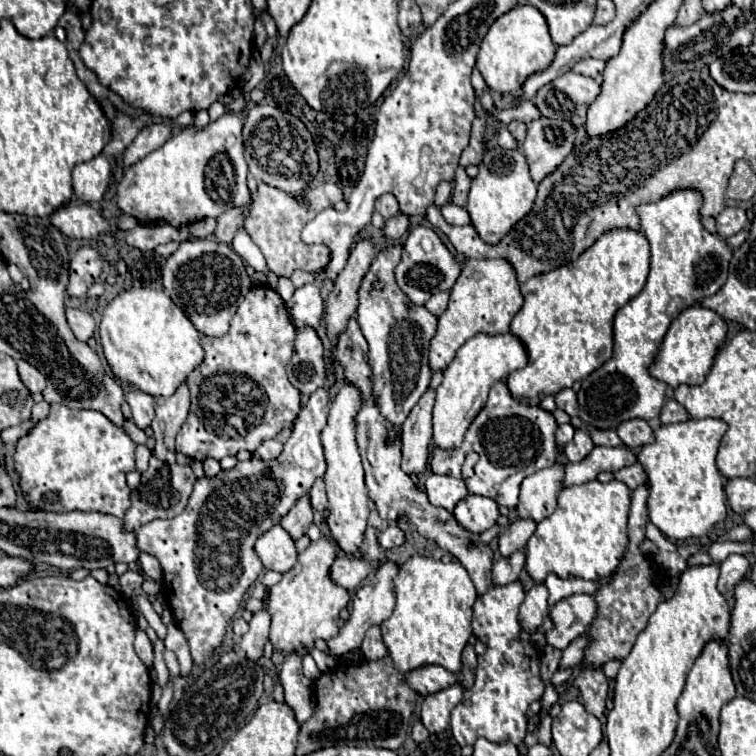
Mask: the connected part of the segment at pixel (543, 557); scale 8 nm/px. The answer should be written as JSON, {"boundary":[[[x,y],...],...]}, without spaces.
{"boundary":[[[588,481],[574,487],[564,487],[558,495],[558,507],[556,511],[540,521],[536,525],[534,535],[528,539],[526,545],[526,571],[536,583],[544,583],[548,573],[556,573],[562,579],[568,577],[580,577],[588,581],[596,581],[600,577],[610,575],[618,563],[622,561],[628,535],[626,535],[626,521],[628,521],[628,509],[630,509],[630,489],[622,481]]]}

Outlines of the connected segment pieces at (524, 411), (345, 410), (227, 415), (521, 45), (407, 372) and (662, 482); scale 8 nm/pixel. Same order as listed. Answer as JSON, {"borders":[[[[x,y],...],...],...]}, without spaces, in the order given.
{"borders":[[[[500,381],[490,389],[486,405],[468,427],[462,447],[454,451],[442,451],[436,447],[432,453],[430,469],[436,475],[450,475],[454,479],[460,479],[460,469],[466,455],[470,451],[476,451],[480,459],[474,465],[474,477],[466,479],[468,491],[490,497],[498,505],[514,509],[518,505],[518,491],[522,479],[556,463],[556,429],[558,425],[552,413],[544,411],[542,407],[528,407],[514,401],[508,387]]],[[[342,383],[336,399],[332,401],[330,413],[328,413],[328,423],[322,429],[322,445],[324,445],[324,455],[326,455],[326,493],[328,493],[328,529],[332,539],[340,545],[340,549],[348,555],[354,555],[360,551],[364,543],[364,531],[366,531],[366,521],[370,515],[368,509],[368,491],[364,485],[364,469],[360,463],[358,455],[358,445],[356,445],[356,435],[354,435],[354,415],[358,413],[358,407],[362,405],[360,391],[356,387],[350,387],[348,383]]],[[[254,285],[238,305],[238,311],[230,321],[230,331],[224,337],[200,337],[204,361],[186,379],[192,405],[188,419],[178,431],[176,451],[198,461],[204,461],[206,457],[220,461],[222,457],[236,455],[242,449],[254,453],[264,439],[272,439],[278,431],[282,431],[282,427],[292,427],[294,415],[298,415],[300,407],[300,391],[288,381],[286,375],[286,367],[294,353],[294,339],[296,329],[280,295],[268,285]]],[[[518,5],[494,21],[478,51],[476,67],[492,91],[514,93],[524,85],[530,75],[544,71],[554,61],[554,51],[556,45],[550,39],[542,13],[536,7]]],[[[394,243],[384,247],[378,257],[372,261],[368,273],[362,279],[358,289],[358,323],[360,329],[370,343],[368,363],[374,373],[374,391],[380,405],[380,411],[396,429],[402,427],[412,407],[426,393],[430,383],[430,367],[428,367],[428,347],[430,339],[436,331],[436,317],[424,307],[414,305],[408,295],[396,283],[394,269],[402,259],[402,245]]],[[[688,419],[686,423],[662,425],[656,441],[636,455],[648,475],[650,495],[646,501],[650,521],[672,541],[706,537],[716,523],[726,519],[726,495],[722,475],[716,469],[716,453],[726,423],[722,419]]]]}

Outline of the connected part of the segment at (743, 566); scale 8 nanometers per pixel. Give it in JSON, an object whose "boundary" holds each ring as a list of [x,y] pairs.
{"boundary":[[[728,555],[722,563],[720,563],[720,579],[718,579],[718,591],[726,593],[734,589],[734,583],[738,583],[738,579],[746,577],[750,573],[750,563],[744,555]]]}

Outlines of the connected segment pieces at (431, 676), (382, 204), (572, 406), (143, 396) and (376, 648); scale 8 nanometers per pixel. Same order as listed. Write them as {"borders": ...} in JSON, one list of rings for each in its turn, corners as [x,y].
{"borders":[[[[426,665],[420,669],[414,669],[406,675],[408,683],[420,693],[420,695],[432,695],[442,689],[448,689],[450,685],[458,683],[458,675],[446,671],[440,665]]],[[[384,193],[378,201],[376,201],[376,211],[384,217],[384,219],[390,219],[398,213],[398,201],[392,193]]],[[[562,389],[562,391],[556,395],[556,405],[558,405],[558,409],[566,411],[570,417],[576,417],[576,415],[578,415],[576,393],[574,393],[572,389]]],[[[130,389],[126,401],[132,407],[132,419],[140,429],[146,429],[154,419],[154,397],[138,389]]],[[[372,625],[372,627],[366,631],[366,637],[364,637],[364,641],[362,641],[360,649],[362,649],[364,657],[366,657],[366,659],[370,659],[370,661],[378,661],[378,659],[382,659],[382,657],[386,657],[386,655],[388,655],[386,645],[382,643],[380,625]]]]}

